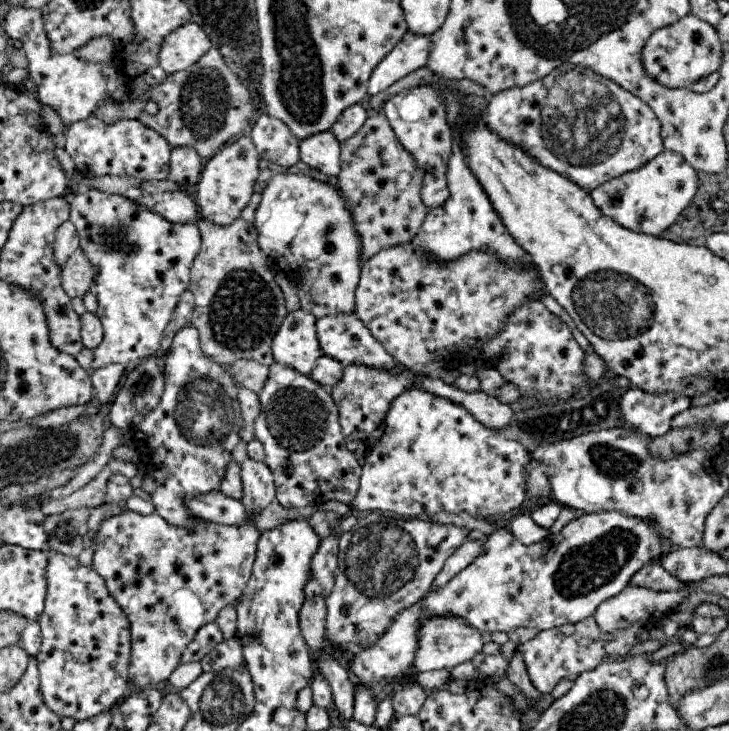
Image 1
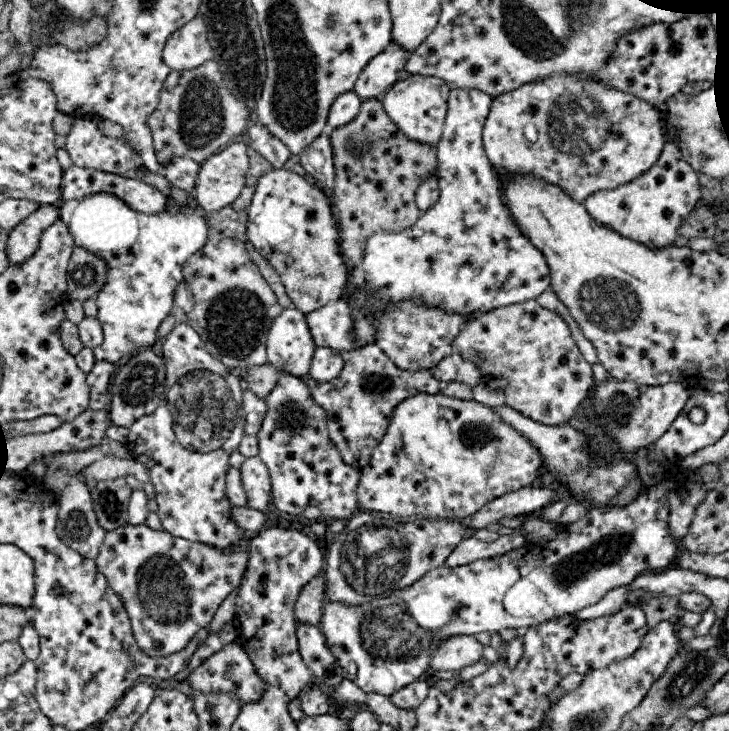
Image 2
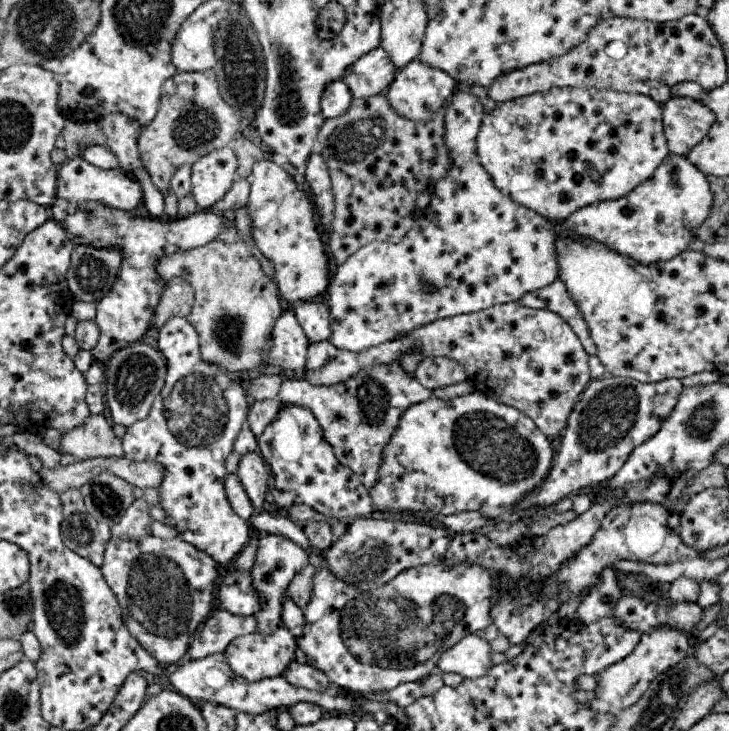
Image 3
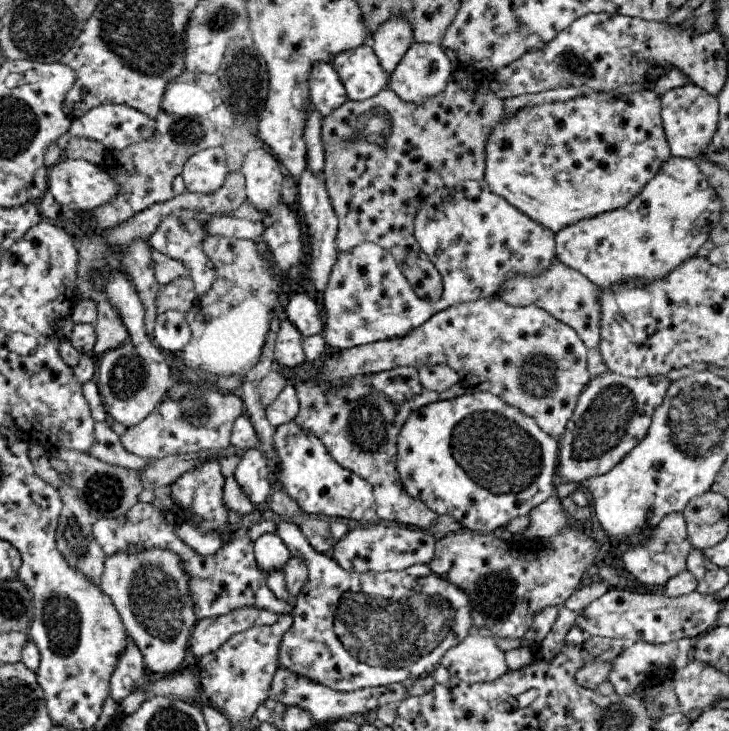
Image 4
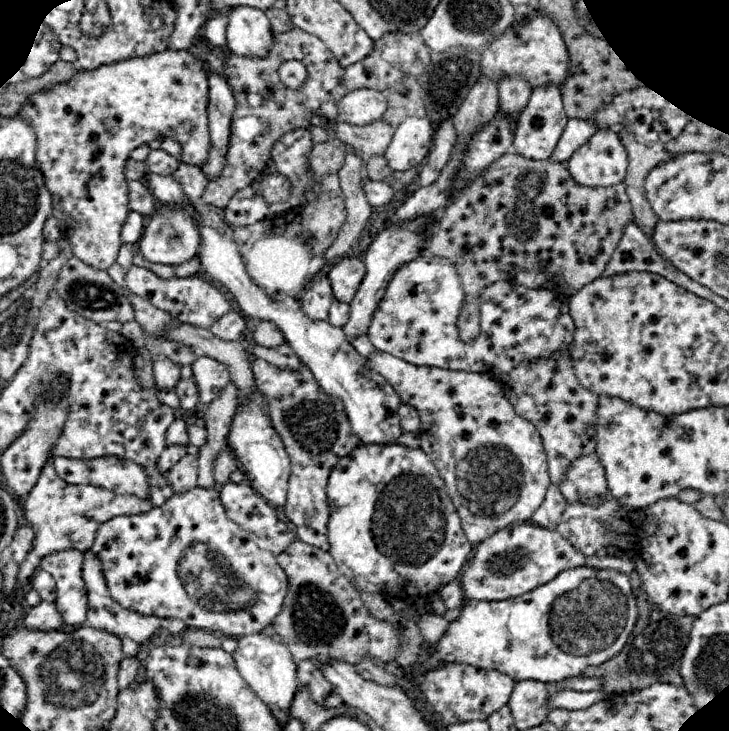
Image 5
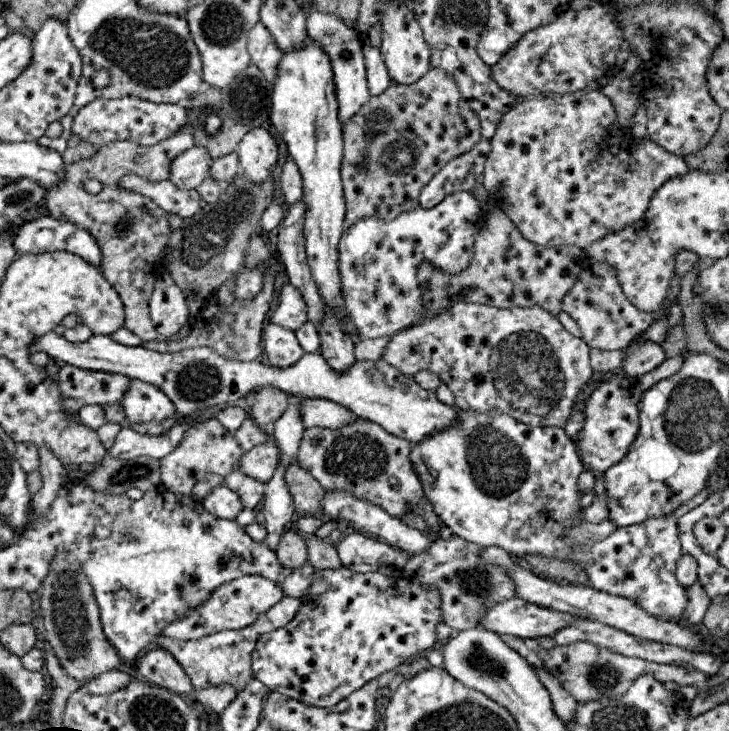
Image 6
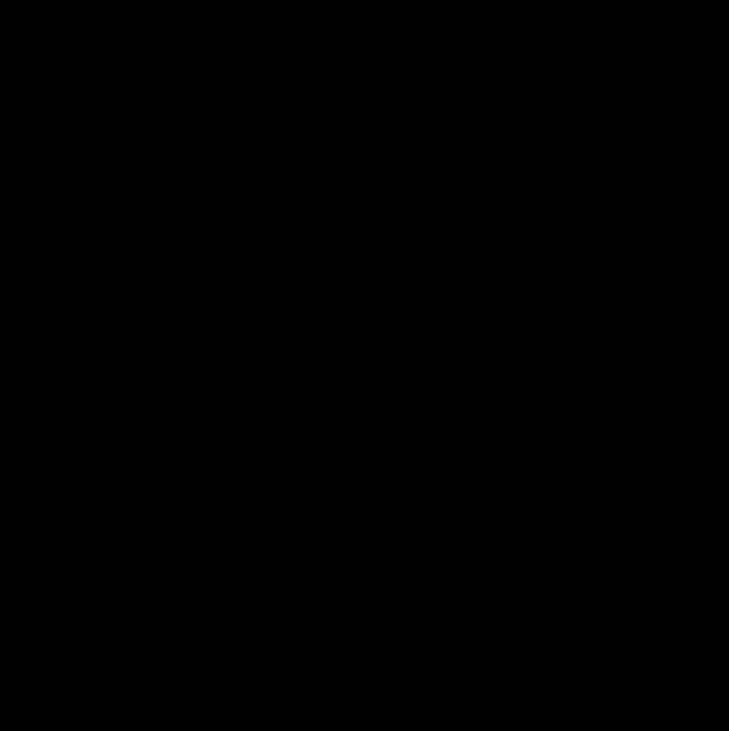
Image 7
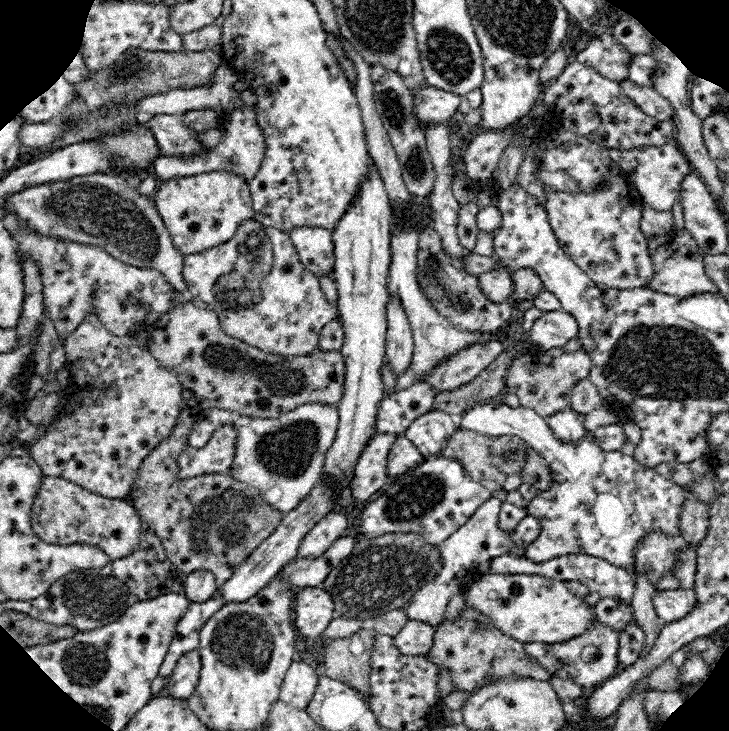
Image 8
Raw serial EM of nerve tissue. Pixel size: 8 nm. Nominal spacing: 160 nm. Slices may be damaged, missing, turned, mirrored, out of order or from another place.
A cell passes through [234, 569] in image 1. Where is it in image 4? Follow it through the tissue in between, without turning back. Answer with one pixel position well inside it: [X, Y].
[150, 590]

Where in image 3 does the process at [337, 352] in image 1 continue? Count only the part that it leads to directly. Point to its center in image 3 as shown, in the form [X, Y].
[313, 318]

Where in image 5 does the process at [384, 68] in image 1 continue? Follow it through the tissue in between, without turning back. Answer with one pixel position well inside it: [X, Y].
[540, 125]

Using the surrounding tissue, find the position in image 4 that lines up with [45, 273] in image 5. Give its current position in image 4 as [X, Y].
[59, 497]

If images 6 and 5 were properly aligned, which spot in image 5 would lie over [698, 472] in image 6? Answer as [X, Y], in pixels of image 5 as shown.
[555, 659]

